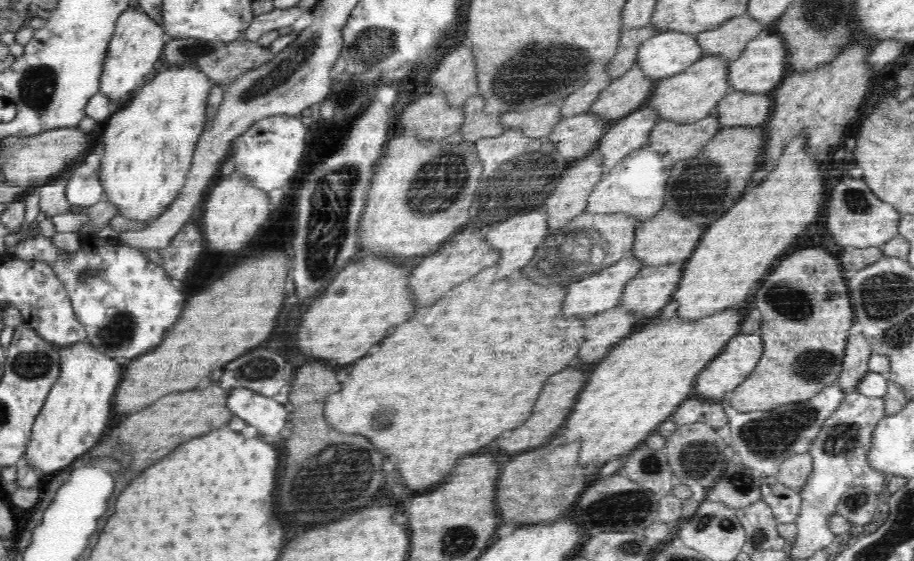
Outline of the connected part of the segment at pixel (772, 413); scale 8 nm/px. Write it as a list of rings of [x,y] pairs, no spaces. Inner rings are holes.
[[[838,385],[826,386],[810,400],[777,406],[772,410],[738,413],[728,424],[731,431],[729,450],[738,454],[740,463],[756,474],[775,475],[786,458],[810,451],[826,418],[830,418],[844,402],[845,395]]]

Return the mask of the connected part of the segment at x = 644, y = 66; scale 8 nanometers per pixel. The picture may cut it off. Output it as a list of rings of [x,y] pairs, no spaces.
[[[666,30],[640,45],[635,64],[648,78],[658,81],[683,72],[705,55],[694,34]]]

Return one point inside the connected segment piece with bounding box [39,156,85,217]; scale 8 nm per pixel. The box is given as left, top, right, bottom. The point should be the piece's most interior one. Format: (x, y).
(53, 200)

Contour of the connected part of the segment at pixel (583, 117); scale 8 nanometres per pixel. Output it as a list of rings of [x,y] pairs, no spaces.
[[[584,112],[562,118],[549,137],[555,144],[554,148],[571,163],[593,153],[611,125],[610,120]]]

